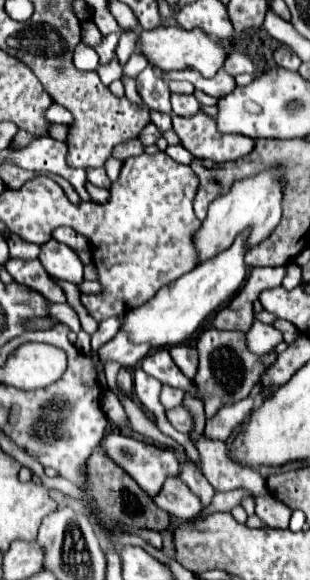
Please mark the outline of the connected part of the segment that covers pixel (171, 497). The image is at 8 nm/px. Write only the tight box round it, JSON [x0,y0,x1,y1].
[154,478,204,522]

